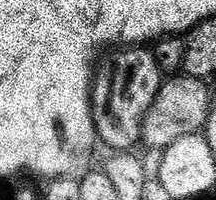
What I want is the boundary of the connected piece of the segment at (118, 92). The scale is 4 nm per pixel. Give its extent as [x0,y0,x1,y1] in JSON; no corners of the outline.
[91,44,165,152]

